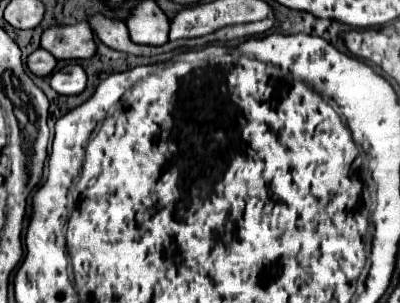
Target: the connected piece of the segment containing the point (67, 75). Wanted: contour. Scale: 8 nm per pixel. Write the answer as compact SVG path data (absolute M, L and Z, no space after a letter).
M68 64L49 76L49 84L55 92L59 92L63 96L81 94L87 84L87 74L79 64Z

